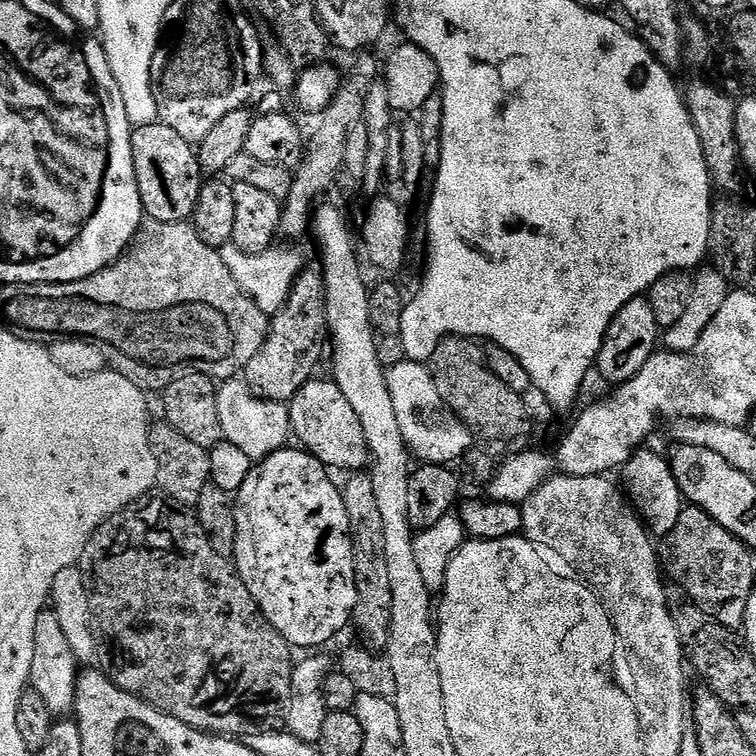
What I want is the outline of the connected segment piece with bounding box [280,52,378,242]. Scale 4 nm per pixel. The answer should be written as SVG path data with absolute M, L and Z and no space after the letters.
M361 53L357 59L354 74L346 76L340 84L330 106L319 115L320 120L314 134L309 135L304 159L300 166L295 169L290 186L290 194L282 202L280 214L280 236L288 239L288 242L300 242L304 235L309 235L312 227L312 217L318 205L325 199L324 196L332 188L339 172L343 171L346 138L349 128L363 121L365 112L365 97L369 94L369 86L378 76L376 64L370 53Z

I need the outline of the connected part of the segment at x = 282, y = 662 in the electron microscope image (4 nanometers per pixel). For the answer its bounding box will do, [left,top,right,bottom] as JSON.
[83,494,293,738]

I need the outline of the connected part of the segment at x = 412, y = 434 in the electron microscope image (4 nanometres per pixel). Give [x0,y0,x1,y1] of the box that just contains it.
[385,358,476,466]

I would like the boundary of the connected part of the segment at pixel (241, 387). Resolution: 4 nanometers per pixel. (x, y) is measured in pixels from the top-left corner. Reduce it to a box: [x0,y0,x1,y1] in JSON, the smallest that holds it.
[216,378,292,462]

